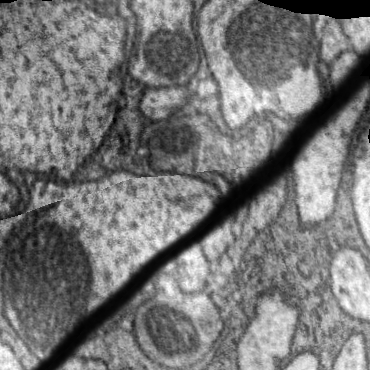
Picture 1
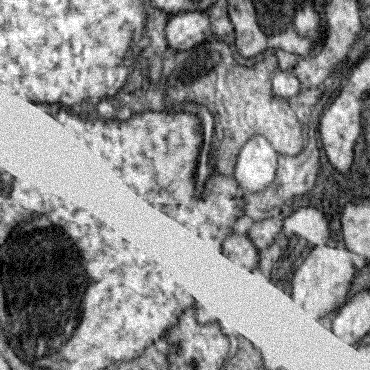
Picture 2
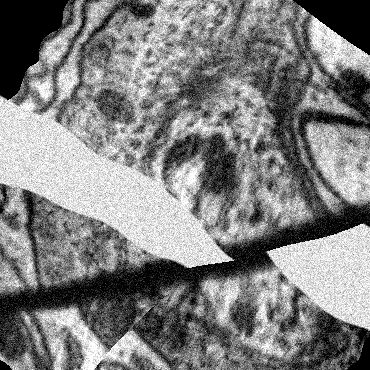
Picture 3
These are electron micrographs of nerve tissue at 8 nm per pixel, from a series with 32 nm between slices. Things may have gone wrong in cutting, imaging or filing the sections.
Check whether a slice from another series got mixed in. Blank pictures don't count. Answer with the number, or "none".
3

